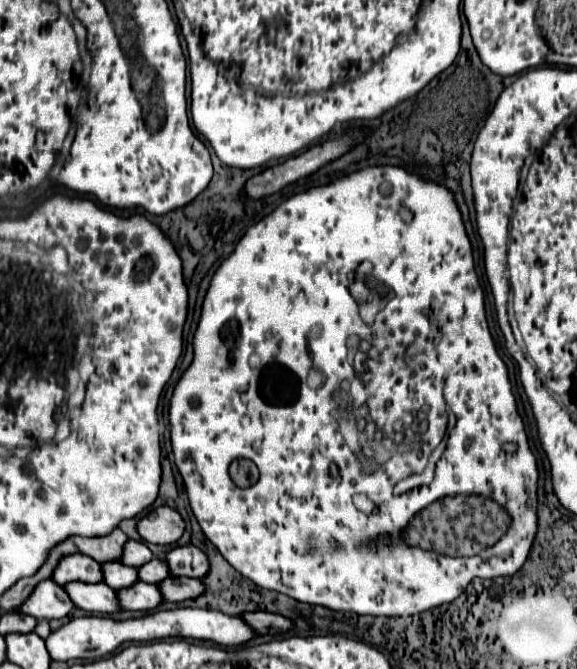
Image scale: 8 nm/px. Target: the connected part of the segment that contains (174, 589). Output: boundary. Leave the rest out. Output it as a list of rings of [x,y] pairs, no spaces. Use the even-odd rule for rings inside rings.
[[[167,577],[159,585],[161,595],[165,601],[185,601],[185,599],[195,599],[197,595],[203,593],[203,583],[201,579],[191,579],[191,577]]]

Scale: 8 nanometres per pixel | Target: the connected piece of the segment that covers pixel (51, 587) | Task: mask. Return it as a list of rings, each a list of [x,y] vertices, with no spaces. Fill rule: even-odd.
[[[45,579],[33,589],[33,593],[21,603],[21,607],[13,611],[49,621],[49,619],[65,617],[71,609],[73,609],[73,601],[65,595],[65,589],[53,583],[53,579]]]

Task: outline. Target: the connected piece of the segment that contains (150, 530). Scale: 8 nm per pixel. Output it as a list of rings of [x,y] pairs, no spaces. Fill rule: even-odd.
[[[167,505],[151,509],[149,515],[141,517],[137,521],[137,533],[147,543],[171,545],[183,535],[183,531],[185,531],[185,523],[183,523],[181,515]]]

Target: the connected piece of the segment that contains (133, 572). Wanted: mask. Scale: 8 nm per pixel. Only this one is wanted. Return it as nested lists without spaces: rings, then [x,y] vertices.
[[[107,561],[101,565],[101,571],[103,571],[103,581],[111,589],[123,589],[137,581],[137,569],[127,567],[121,561]]]

